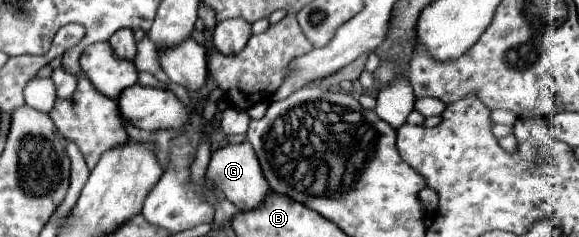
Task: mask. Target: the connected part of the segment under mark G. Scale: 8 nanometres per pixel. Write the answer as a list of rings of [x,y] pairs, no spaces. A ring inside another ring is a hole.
[[[249,142],[241,144],[227,144],[215,152],[211,152],[211,162],[207,166],[205,178],[213,180],[213,186],[223,192],[223,196],[233,202],[239,210],[251,210],[261,204],[261,200],[269,194],[269,184],[265,184],[265,178],[259,168],[259,160],[253,152],[253,146]]]

